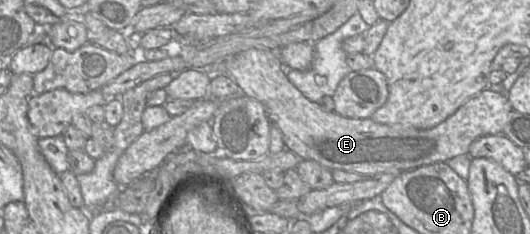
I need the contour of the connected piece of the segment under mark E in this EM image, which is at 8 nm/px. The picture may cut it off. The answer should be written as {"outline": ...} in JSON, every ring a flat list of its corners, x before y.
{"outline":[[251,48,242,51,226,61,225,73,241,89,241,93,259,101,266,109,271,122,274,122,283,134,286,149,301,159,314,160,330,170,345,170,363,175,375,175,384,172,403,172,435,162,468,154,470,144,479,137,501,134,508,121,512,106,509,99,491,90,482,90,464,102,452,115,429,129,418,129,403,124,383,124,372,118,347,118,335,111,326,112,307,99,288,79,285,66,276,51]]}

